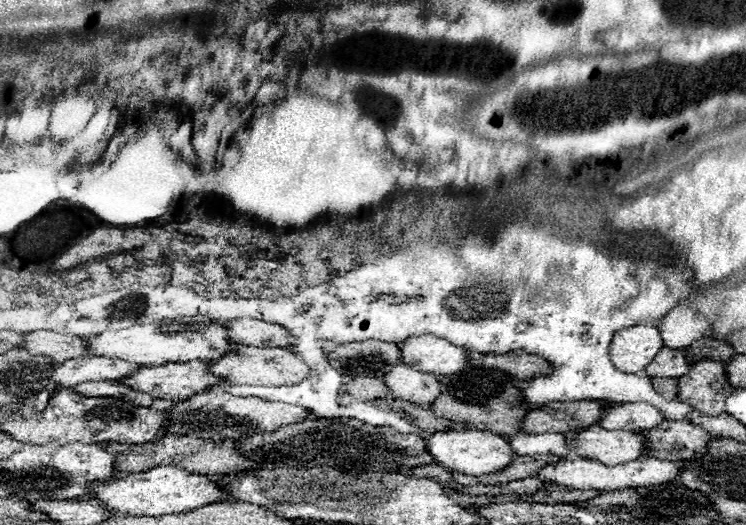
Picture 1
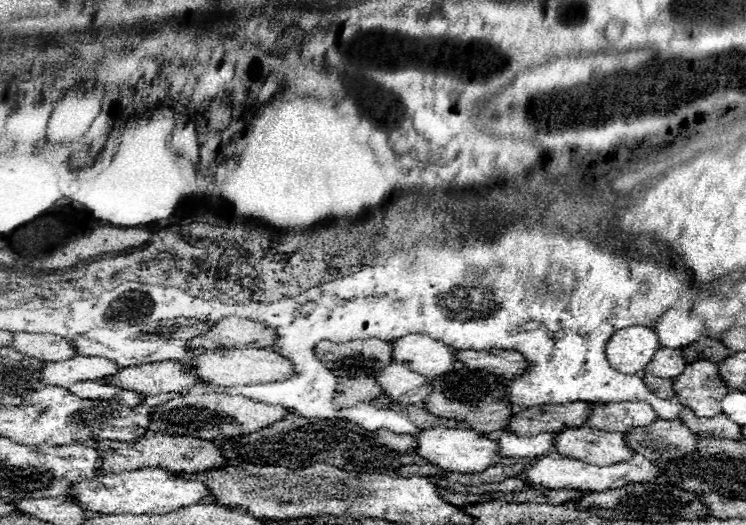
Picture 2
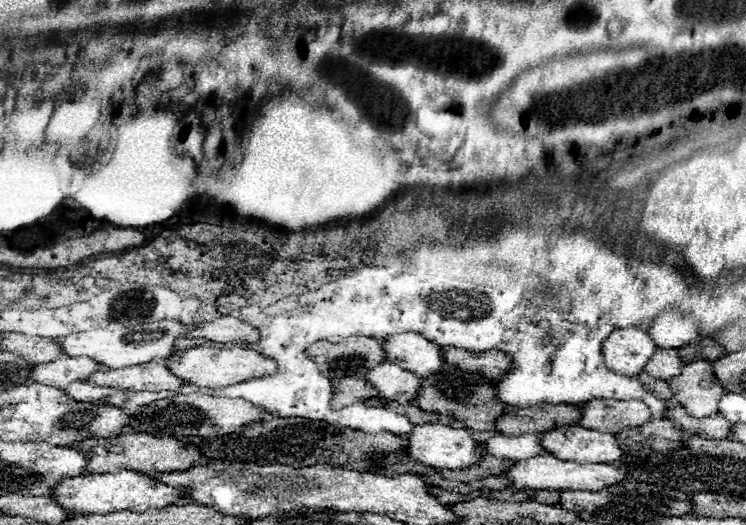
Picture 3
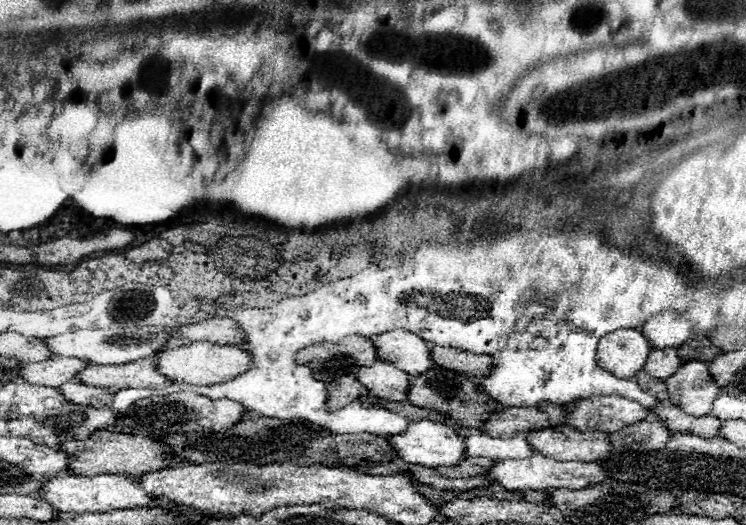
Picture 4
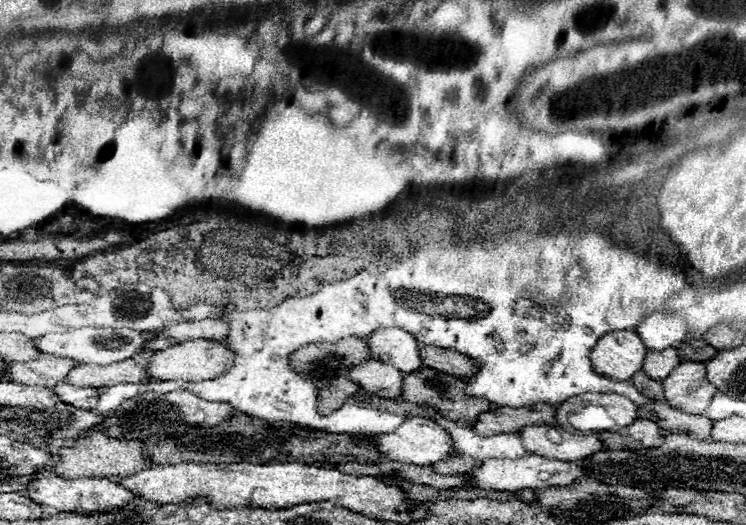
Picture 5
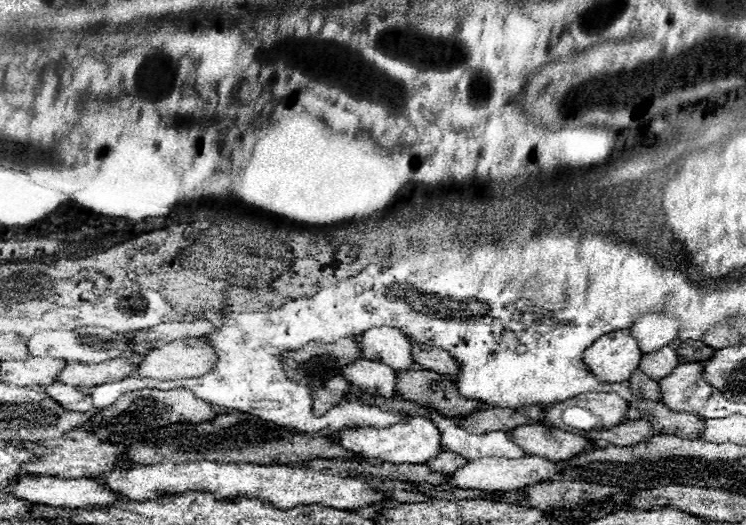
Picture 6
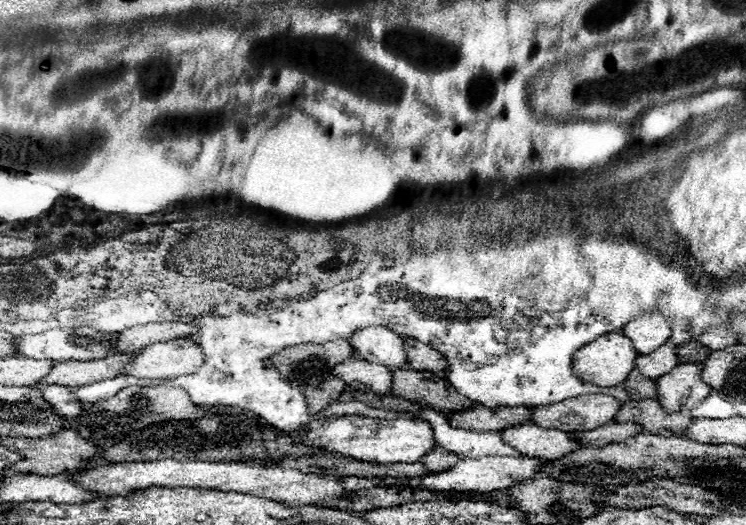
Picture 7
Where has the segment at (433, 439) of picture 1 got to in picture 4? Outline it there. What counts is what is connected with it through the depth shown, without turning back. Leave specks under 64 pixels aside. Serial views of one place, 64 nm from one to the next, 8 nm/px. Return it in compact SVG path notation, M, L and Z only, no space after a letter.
M416 420L410 422L408 428L400 434L394 434L388 438L390 446L396 450L396 454L410 464L422 464L428 468L436 468L436 466L454 466L458 464L462 458L466 458L464 454L464 444L462 438L448 426L438 424L438 422L430 422L430 420Z

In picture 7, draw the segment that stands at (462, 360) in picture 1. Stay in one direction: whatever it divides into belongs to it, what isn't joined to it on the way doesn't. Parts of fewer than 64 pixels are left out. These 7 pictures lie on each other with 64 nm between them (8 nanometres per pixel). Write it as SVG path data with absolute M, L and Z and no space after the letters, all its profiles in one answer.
M370 326L356 330L350 336L350 344L354 348L354 358L382 362L390 370L394 370L394 366L406 366L402 336L398 336L390 328Z

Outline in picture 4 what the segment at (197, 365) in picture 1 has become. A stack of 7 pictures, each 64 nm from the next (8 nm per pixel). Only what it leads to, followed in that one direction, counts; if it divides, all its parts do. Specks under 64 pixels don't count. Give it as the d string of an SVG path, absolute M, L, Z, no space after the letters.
M150 356L120 366L90 364L74 376L74 382L86 382L88 386L106 388L164 388L172 380L156 372L154 356Z

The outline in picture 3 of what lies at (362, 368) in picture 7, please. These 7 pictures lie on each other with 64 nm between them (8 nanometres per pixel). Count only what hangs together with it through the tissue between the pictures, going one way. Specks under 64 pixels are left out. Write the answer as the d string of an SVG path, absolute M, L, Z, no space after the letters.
M382 362L366 372L366 382L374 386L382 398L406 404L414 400L414 394L418 394L420 378L396 364Z

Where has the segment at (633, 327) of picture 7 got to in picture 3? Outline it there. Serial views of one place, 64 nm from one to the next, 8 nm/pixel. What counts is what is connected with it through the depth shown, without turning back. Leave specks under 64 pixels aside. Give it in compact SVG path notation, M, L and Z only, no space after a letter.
M666 310L656 316L648 328L648 334L654 338L658 348L680 348L698 336L694 322L674 310Z

